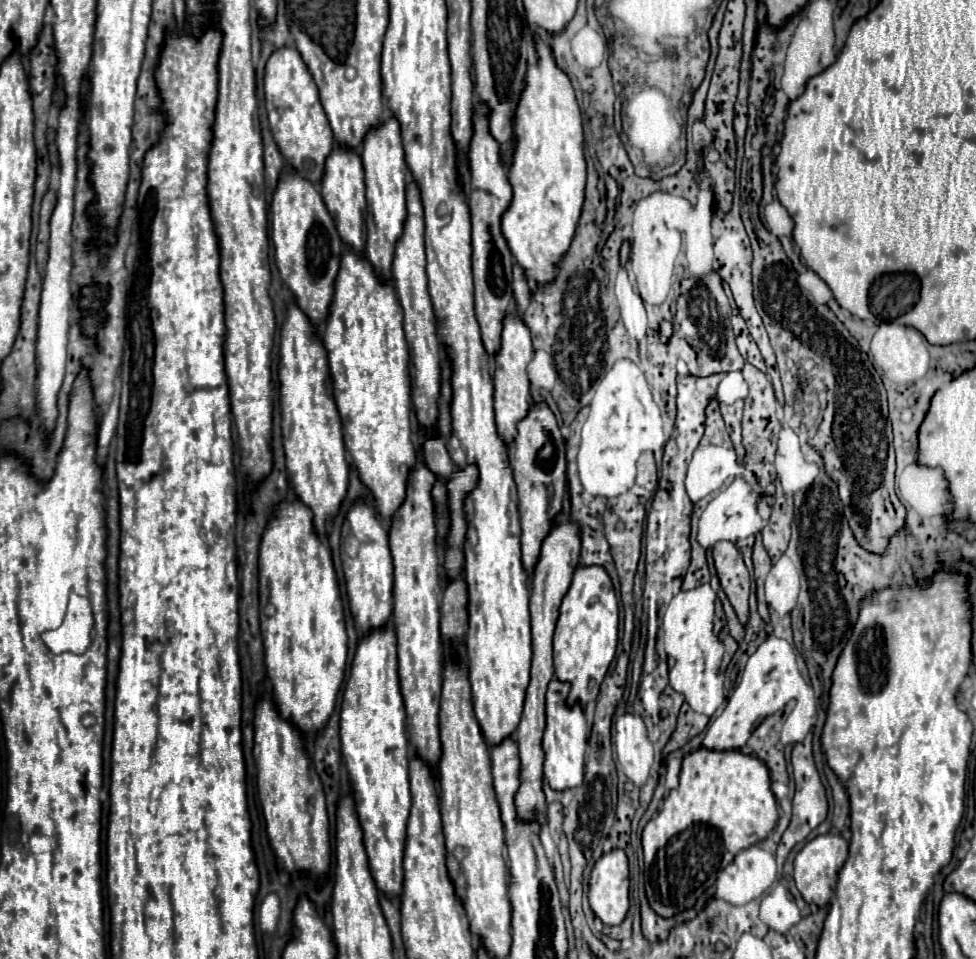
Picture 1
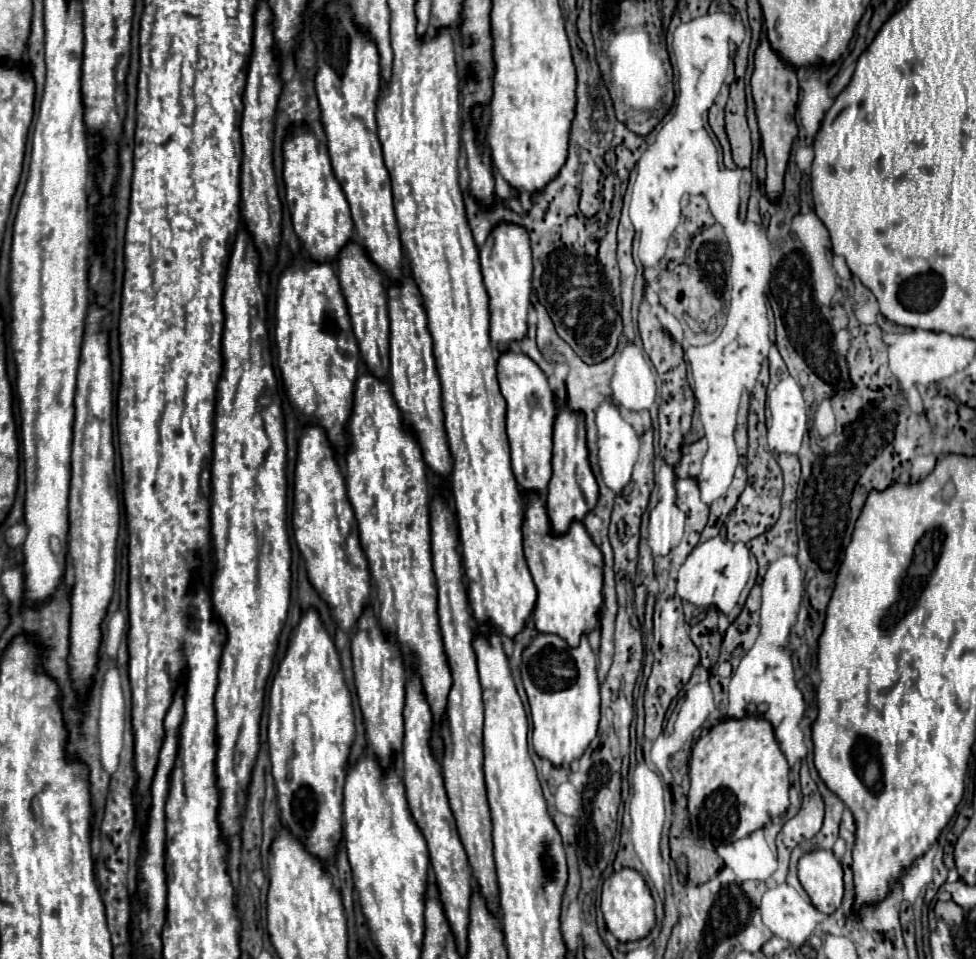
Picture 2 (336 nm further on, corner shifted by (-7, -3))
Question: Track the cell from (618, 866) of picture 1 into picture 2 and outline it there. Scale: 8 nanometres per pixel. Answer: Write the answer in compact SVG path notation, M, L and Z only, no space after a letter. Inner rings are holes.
M623 867L621 871L617 871L609 879L605 879L603 893L601 893L601 911L605 917L607 929L621 943L643 939L655 925L655 901L651 897L651 891L649 891L643 875L629 867Z

